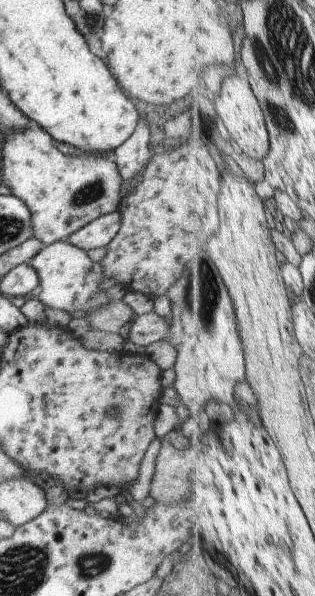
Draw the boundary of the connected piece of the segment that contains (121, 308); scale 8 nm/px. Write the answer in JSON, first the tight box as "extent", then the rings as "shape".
{"extent":[85,300,134,332],"shape":[[[110,300],[108,304],[102,304],[96,312],[85,314],[94,330],[104,330],[104,332],[117,332],[126,324],[133,322],[134,310],[121,300]]]}

